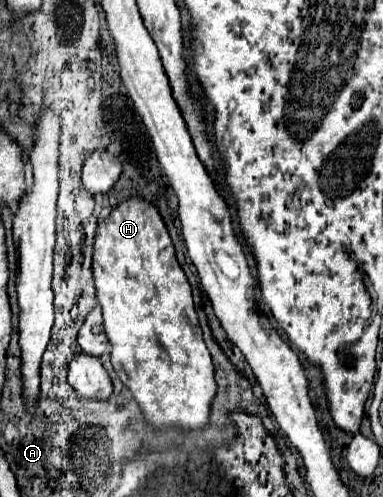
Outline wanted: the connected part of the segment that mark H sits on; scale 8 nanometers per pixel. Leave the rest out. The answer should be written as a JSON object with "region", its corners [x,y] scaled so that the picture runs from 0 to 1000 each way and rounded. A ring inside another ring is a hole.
{"region":[[[347,396],[295,416],[274,445],[248,461],[238,541],[253,606],[269,622],[274,670],[290,690],[290,734],[373,823],[384,855],[473,855],[478,863],[525,863],[546,843],[546,819],[567,787],[561,742],[525,678],[499,573],[457,517],[446,477],[410,416],[373,396]]]}

